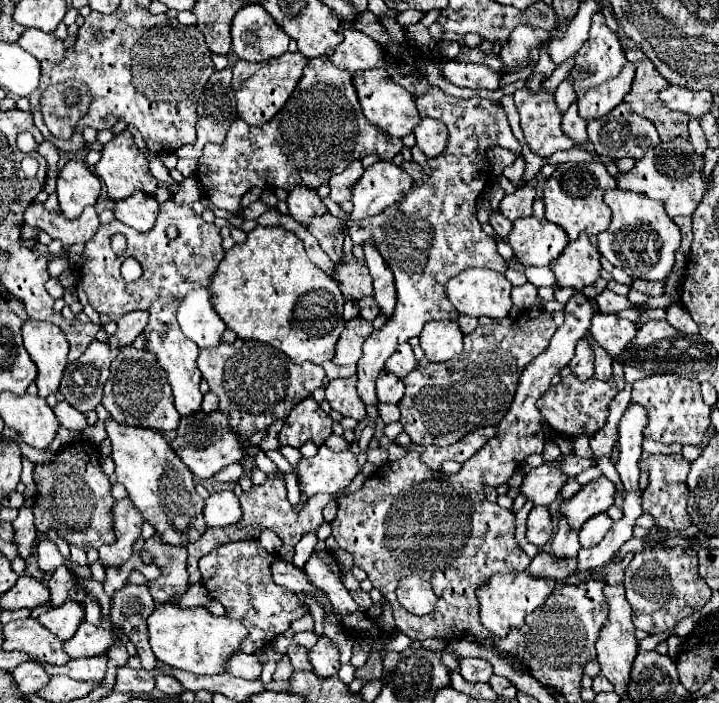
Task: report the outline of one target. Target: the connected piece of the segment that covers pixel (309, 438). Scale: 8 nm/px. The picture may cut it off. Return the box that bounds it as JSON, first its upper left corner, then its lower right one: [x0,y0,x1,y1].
[279,398,331,448]

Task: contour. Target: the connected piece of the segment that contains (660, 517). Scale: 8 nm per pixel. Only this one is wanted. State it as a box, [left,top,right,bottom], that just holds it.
[639,454,691,530]

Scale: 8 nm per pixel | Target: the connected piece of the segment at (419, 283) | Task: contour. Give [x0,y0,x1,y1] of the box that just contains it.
[325,88,521,404]

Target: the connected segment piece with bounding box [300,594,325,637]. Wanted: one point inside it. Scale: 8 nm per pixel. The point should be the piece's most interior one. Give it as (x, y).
(317, 611)

